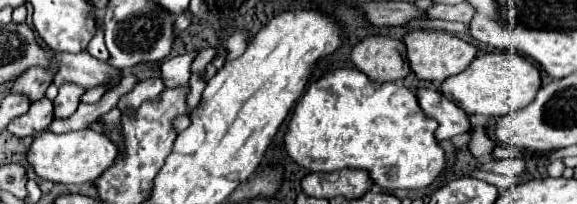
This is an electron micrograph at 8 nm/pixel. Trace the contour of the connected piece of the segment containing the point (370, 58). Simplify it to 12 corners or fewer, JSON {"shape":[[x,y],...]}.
{"shape":[[366,36],[352,64],[374,82],[410,74],[402,40]]}

